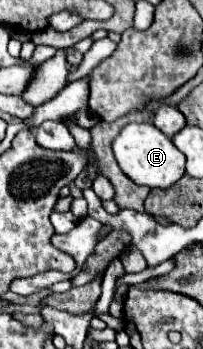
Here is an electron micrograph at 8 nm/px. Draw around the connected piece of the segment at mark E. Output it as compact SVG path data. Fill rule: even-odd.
M128 123L112 141L112 149L120 169L134 181L146 187L172 187L184 175L186 157L178 147L152 123Z

